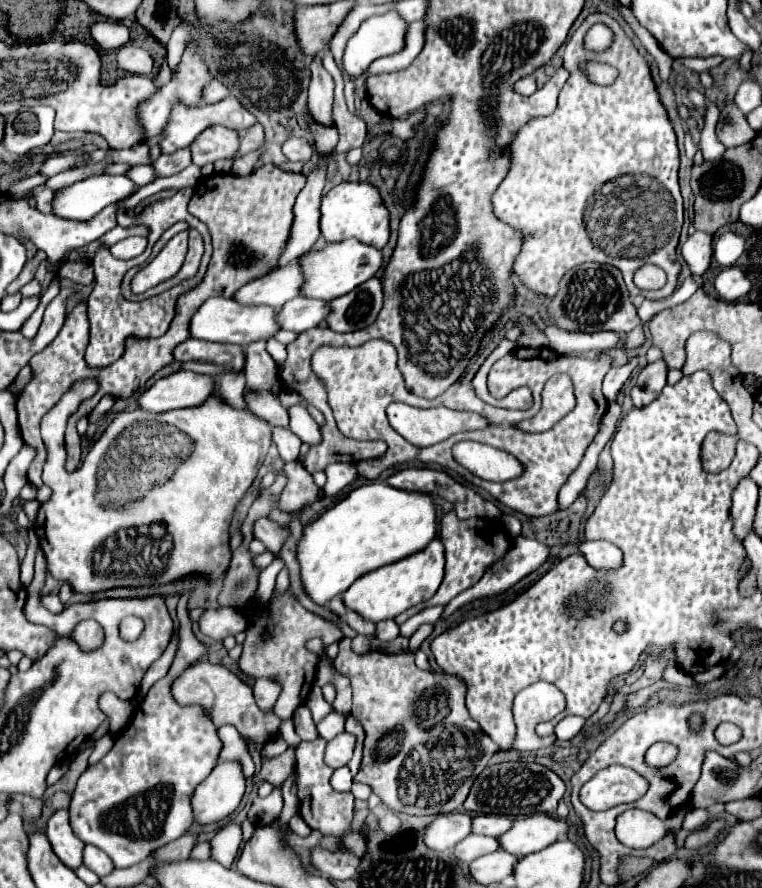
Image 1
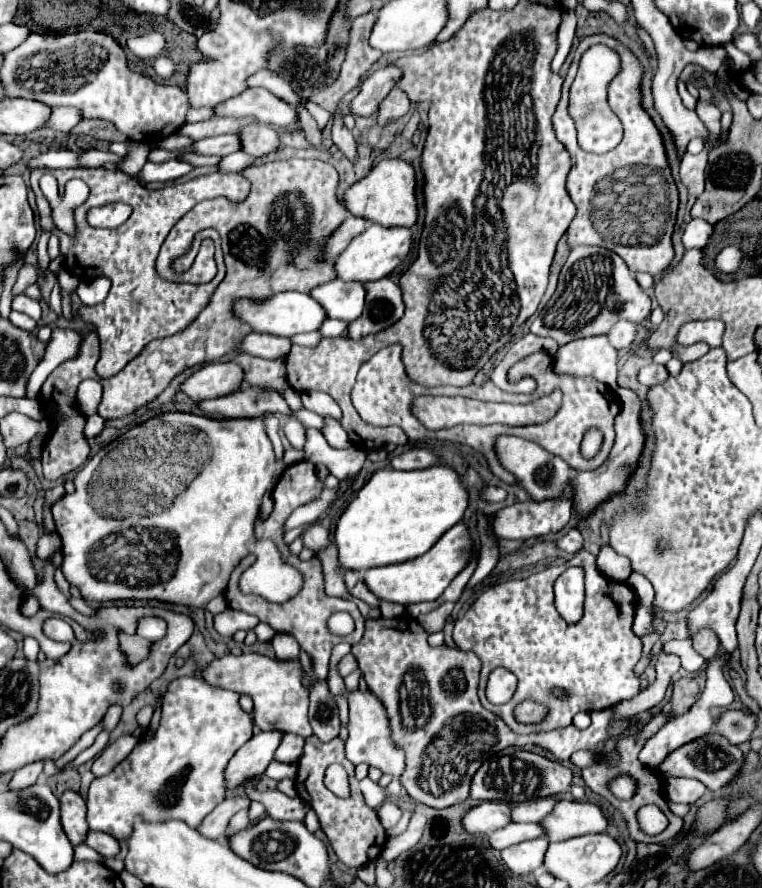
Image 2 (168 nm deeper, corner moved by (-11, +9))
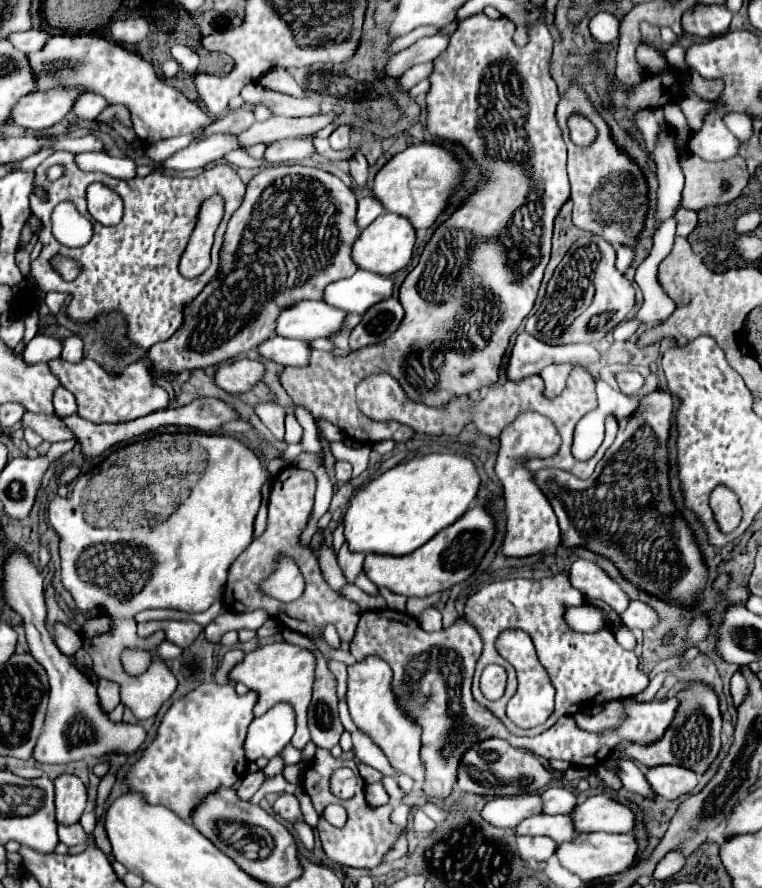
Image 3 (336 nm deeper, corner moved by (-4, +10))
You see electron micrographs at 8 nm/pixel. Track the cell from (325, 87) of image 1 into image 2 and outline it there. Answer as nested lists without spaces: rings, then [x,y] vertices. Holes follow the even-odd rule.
[[[340,113],[336,115],[334,125],[332,125],[332,141],[334,141],[334,145],[344,153],[344,157],[346,157],[350,163],[356,163],[356,159],[358,159],[358,145],[356,145],[356,141],[354,141],[352,131],[348,131],[348,129],[342,125],[342,115],[340,115]]]

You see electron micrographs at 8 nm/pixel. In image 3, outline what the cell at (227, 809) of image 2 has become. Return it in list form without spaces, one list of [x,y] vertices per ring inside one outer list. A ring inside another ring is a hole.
[[[261,770],[255,772],[255,774],[247,774],[247,776],[243,778],[241,786],[237,788],[237,798],[243,800],[243,802],[251,800],[251,796],[261,788],[261,784],[263,784],[263,774],[261,774]]]

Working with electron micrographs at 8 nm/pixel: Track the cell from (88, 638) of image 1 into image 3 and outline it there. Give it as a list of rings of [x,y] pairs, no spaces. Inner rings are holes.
[[[55,622],[55,630],[53,630],[53,640],[57,644],[57,648],[67,654],[67,656],[75,656],[75,652],[83,646],[83,640],[81,636],[69,628],[67,624],[63,622]]]

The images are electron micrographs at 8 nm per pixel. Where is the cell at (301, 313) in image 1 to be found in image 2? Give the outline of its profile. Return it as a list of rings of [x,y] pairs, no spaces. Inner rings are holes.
[[[342,279],[318,285],[310,293],[322,307],[326,307],[326,313],[330,319],[344,319],[354,321],[358,315],[362,315],[366,289],[364,283],[346,283]]]

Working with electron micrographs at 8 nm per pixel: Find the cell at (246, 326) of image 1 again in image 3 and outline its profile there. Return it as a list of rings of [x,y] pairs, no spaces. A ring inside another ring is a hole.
[[[299,300],[279,312],[275,332],[285,338],[315,340],[329,338],[343,324],[343,310],[335,310],[321,300]]]

